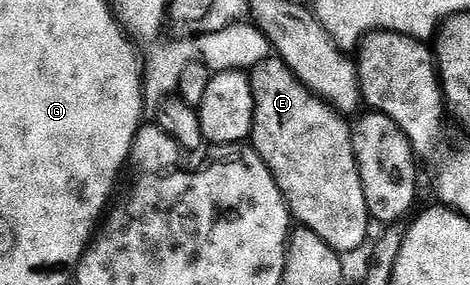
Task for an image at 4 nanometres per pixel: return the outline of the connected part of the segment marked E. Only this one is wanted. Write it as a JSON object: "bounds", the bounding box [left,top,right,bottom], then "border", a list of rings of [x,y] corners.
{"bounds":[250,55,370,255],"border":[[[269,55],[262,63],[258,63],[255,69],[251,70],[250,76],[256,99],[250,145],[274,175],[293,218],[303,228],[317,233],[335,253],[347,255],[362,248],[368,237],[370,218],[352,146],[352,125],[344,122],[347,120],[332,106],[309,91],[292,74],[290,67],[286,67],[286,63],[275,55]]]}

